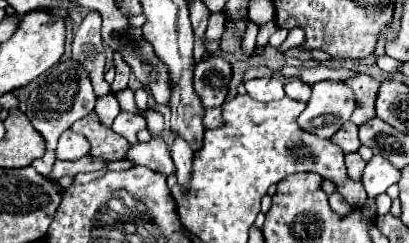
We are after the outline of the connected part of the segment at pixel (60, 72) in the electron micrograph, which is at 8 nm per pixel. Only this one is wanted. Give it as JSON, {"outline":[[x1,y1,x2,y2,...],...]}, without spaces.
{"outline":[[65,60,65,62,59,62,55,68,51,68,51,72,47,74,47,78,31,92,29,100,27,100,27,118,31,120,33,128,43,136,45,140,45,154,37,160,33,160,33,168,51,178,49,176,49,166,53,166,55,162,55,146,57,146,57,140,59,136,79,118,83,118,85,114,89,114,89,110,95,108,95,92,93,92,93,86,89,82,89,76,85,74,85,70,81,68,79,62,73,62,73,60]]}

